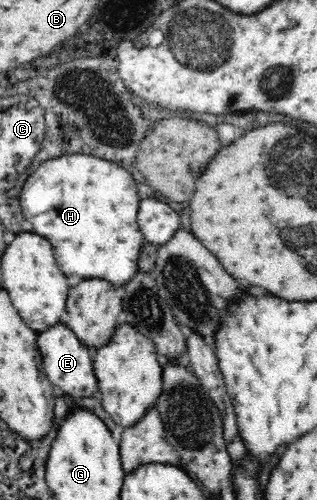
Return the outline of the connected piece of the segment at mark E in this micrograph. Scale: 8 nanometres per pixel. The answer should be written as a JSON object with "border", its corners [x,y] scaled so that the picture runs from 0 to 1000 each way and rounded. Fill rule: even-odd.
{"border":[[[196,646],[177,648],[177,652],[164,652],[158,660],[145,660],[145,664],[132,664],[132,668],[117,668],[117,682],[136,716],[132,734],[139,736],[151,760],[177,776],[177,792],[189,792],[189,784],[196,784],[202,792],[221,792],[227,798],[309,796],[319,792],[309,758],[303,756],[290,722],[293,702],[271,692],[262,692],[259,682],[218,658],[215,652]]]}

